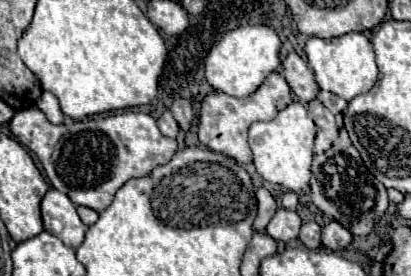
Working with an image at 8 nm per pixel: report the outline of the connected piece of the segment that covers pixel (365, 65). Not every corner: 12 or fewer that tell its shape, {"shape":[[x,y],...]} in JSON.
{"shape":[[360,32],[310,38],[306,58],[320,90],[344,100],[378,80]]}

